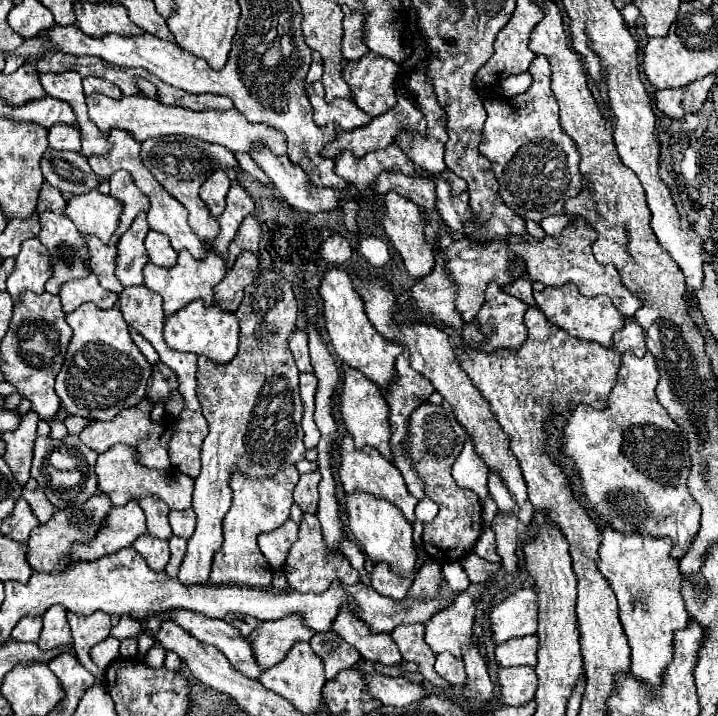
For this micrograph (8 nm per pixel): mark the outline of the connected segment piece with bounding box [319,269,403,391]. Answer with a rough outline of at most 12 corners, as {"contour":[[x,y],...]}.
{"contour":[[345,271],[321,281],[335,353],[387,391],[403,347],[377,333]]}

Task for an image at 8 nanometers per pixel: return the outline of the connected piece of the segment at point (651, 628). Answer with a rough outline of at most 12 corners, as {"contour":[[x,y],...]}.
{"contour":[[605,527],[631,673],[653,689],[689,627],[669,539]]}

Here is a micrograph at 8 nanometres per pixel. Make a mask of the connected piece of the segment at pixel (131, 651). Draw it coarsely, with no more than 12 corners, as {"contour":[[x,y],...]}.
{"contour":[[137,637],[125,639],[119,653],[123,659],[133,659],[137,653]]}

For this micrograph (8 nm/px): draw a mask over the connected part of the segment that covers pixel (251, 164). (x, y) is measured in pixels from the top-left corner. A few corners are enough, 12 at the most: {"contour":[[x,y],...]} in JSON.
{"contour":[[235,153],[241,169],[249,171],[261,183],[271,185],[251,155]]}

